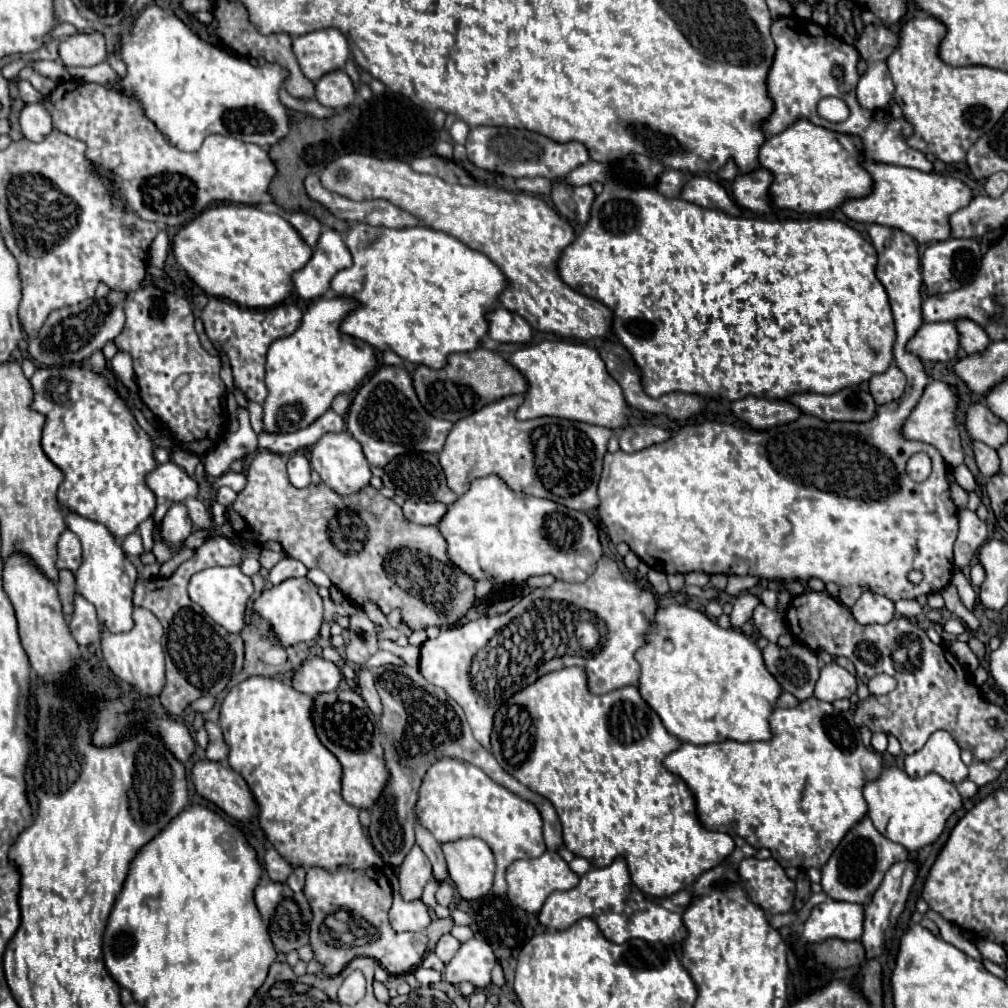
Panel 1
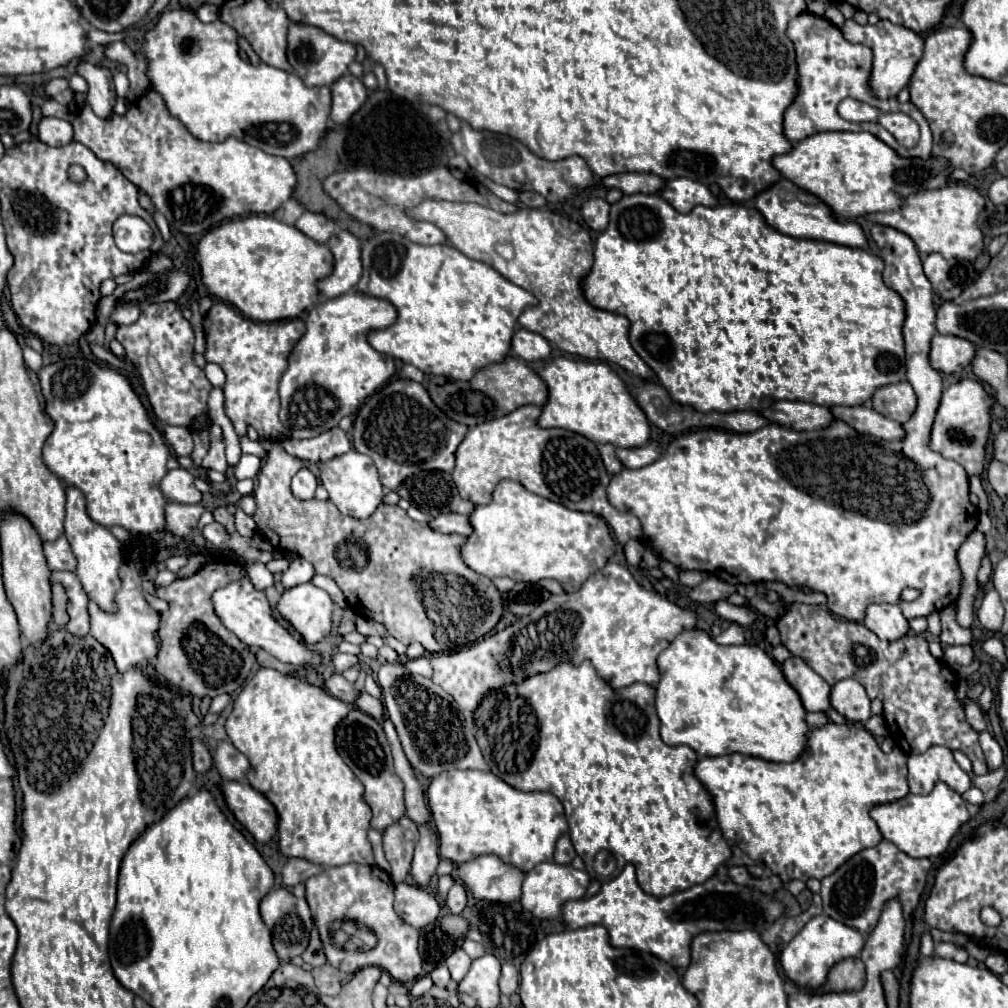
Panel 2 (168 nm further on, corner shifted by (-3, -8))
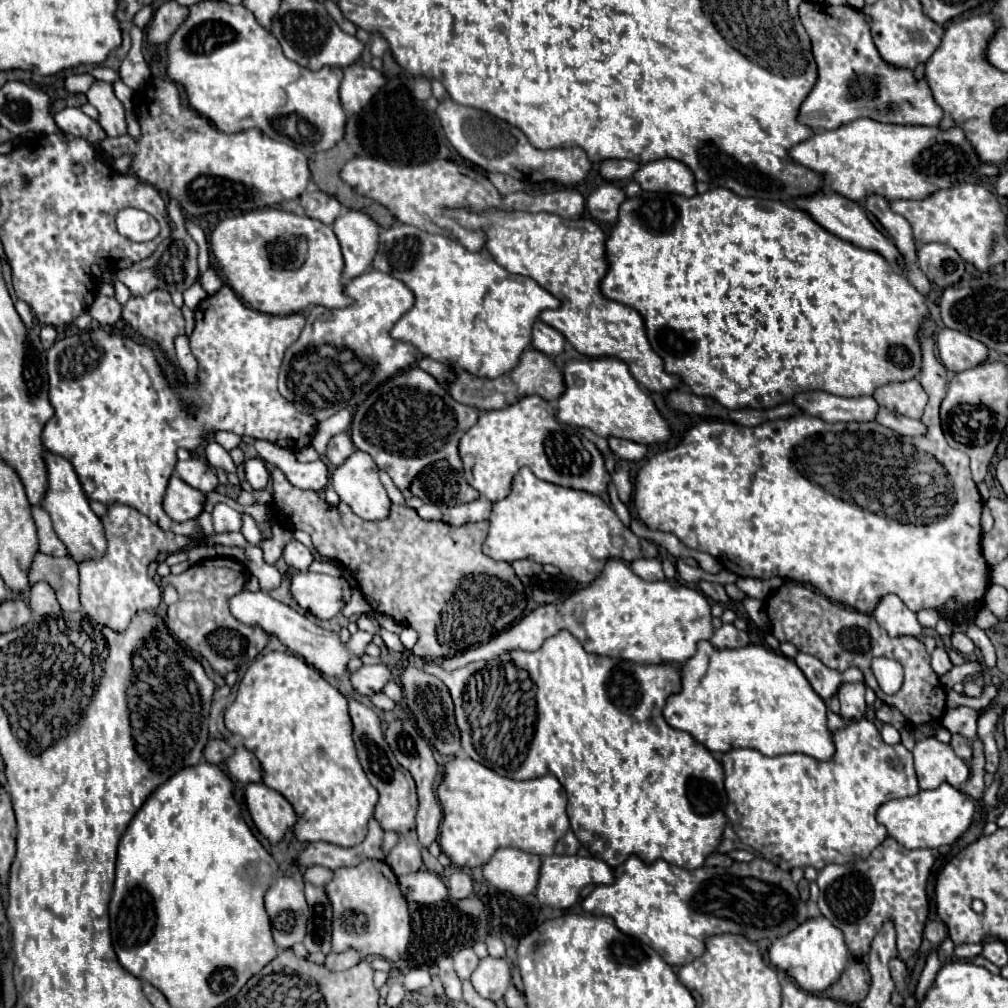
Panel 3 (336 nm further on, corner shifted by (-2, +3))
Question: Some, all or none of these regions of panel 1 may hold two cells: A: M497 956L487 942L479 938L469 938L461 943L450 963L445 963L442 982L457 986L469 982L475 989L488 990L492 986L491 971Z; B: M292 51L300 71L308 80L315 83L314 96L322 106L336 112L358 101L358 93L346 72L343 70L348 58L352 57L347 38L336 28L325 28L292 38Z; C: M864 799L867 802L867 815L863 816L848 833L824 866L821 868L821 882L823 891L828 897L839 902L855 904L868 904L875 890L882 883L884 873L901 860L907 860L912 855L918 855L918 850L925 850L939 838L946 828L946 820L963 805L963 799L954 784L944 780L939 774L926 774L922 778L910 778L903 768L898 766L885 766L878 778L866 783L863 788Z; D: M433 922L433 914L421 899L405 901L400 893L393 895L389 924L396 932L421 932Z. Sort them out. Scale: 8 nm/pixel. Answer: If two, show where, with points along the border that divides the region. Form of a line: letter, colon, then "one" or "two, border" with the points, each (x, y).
A: one
B: two, border (342, 69), (328, 71), (314, 82)
C: two, border (867, 815), (873, 825), (883, 835), (900, 843), (912, 854)
D: one

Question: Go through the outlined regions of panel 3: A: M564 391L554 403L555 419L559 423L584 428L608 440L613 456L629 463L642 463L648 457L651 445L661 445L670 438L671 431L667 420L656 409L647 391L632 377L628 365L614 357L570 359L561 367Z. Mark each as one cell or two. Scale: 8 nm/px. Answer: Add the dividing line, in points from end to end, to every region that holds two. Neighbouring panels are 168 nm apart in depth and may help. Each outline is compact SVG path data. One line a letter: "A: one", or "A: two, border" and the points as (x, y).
A: two, border (607, 438), (609, 436), (617, 436), (642, 442), (649, 446)

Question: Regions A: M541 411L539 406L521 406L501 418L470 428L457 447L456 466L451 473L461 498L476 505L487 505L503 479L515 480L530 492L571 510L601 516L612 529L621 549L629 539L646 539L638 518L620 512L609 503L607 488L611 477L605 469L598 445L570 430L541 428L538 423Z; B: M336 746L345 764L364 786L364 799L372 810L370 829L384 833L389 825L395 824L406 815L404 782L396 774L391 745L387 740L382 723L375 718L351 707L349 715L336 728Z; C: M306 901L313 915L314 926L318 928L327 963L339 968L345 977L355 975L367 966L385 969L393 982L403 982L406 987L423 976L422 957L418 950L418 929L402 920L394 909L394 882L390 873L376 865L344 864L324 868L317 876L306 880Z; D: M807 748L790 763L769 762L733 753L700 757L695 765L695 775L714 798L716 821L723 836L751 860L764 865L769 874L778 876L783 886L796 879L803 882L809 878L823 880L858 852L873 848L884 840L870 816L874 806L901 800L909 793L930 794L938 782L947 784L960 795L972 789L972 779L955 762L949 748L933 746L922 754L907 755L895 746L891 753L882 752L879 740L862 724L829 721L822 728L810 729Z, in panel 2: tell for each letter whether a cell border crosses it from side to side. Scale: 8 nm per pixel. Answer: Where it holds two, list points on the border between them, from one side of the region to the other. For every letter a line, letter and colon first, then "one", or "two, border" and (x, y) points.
A: one
B: one
C: one
D: two, border (908, 755), (907, 785), (910, 792)

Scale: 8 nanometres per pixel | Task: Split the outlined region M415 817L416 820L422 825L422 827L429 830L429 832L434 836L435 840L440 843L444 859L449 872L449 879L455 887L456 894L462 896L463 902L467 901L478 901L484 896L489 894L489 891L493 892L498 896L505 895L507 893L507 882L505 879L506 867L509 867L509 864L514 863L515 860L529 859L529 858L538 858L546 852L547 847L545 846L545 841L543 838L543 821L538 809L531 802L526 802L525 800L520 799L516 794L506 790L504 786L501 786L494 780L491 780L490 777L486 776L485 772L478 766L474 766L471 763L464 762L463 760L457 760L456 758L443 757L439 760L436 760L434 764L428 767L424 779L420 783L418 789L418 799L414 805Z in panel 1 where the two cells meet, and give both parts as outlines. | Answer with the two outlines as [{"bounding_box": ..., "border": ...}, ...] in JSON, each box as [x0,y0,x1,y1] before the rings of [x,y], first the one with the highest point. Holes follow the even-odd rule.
[{"bounding_box":[414,757,547,896],"border":[[[443,757],[428,767],[418,789],[414,810],[416,820],[440,845],[466,837],[481,838],[488,844],[495,859],[491,892],[498,896],[507,893],[505,872],[509,864],[515,860],[538,858],[547,849],[542,817],[536,806],[491,780],[478,766],[463,760]]]},{"bounding_box":[441,837,495,902],"border":[[[466,837],[441,845],[442,853],[449,872],[449,879],[455,887],[456,894],[462,896],[463,902],[478,901],[489,894],[495,875],[495,859],[492,850],[484,840]]]}]

